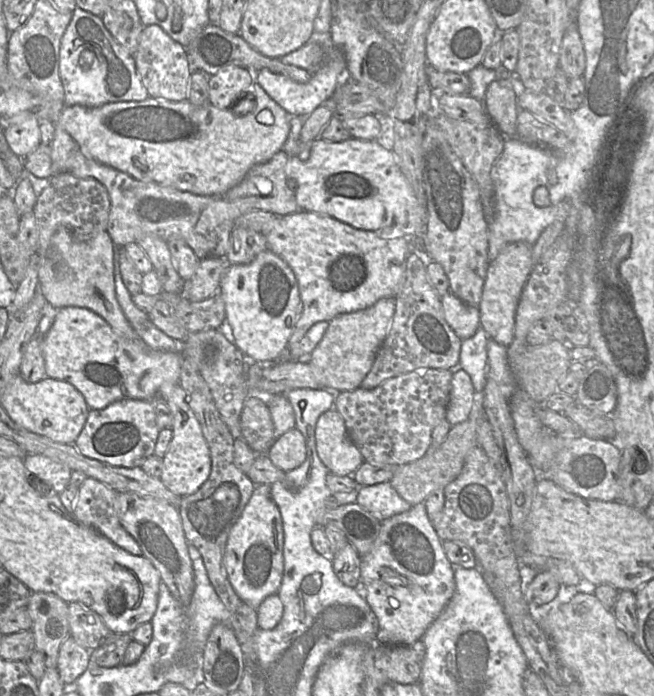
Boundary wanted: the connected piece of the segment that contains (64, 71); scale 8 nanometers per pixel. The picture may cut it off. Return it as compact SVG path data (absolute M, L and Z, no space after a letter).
M78 6L64 32L59 49L59 75L64 87L66 106L81 105L95 108L107 103L121 101L144 101L149 94L136 69L135 57L121 46L106 29L102 17L87 12Z

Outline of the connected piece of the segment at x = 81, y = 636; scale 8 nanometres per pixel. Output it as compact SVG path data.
M77 602L68 603L68 621L70 636L89 651L101 646L113 633L98 613Z

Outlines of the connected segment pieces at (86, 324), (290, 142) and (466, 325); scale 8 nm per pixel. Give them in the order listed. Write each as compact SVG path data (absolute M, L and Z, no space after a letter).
M68 306L58 310L52 326L42 339L42 353L47 377L66 381L72 384L84 397L90 409L99 410L113 402L123 399L155 400L159 396L160 387L164 383L179 384L182 365L182 357L179 352L167 352L150 348L143 339L126 339L117 334L112 327L98 314L87 308Z
M324 46L324 49L325 57L322 64L314 72L310 72L311 78L306 83L298 83L279 73L266 73L267 68L263 68L259 72L258 80L262 82L266 93L292 116L290 132L282 148L289 155L299 155L304 150L308 150L309 144L303 144L300 139L304 120L325 100L332 97L339 87L337 82L339 75L347 69L346 58L340 48L337 46Z
M452 292L441 297L444 317L455 334L462 340L475 334L480 326L478 307L466 304Z

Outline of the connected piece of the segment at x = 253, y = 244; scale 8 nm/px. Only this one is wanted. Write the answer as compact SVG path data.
M235 227L230 236L226 260L229 265L248 264L266 249L268 246L263 233Z

